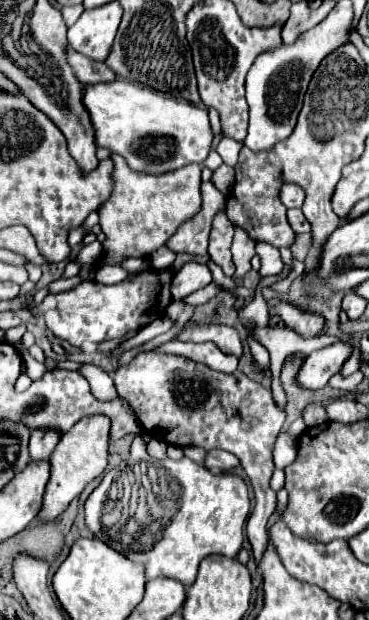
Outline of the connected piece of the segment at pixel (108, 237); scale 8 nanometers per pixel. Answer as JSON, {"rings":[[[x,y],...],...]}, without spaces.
{"rings":[[[113,153],[111,159],[115,163],[115,191],[99,209],[99,225],[105,233],[105,241],[97,267],[121,265],[129,257],[147,259],[153,251],[169,241],[169,237],[183,221],[189,219],[189,215],[195,215],[195,211],[201,207],[201,165],[187,165],[163,175],[149,175],[131,171],[127,161],[117,153]]]}

